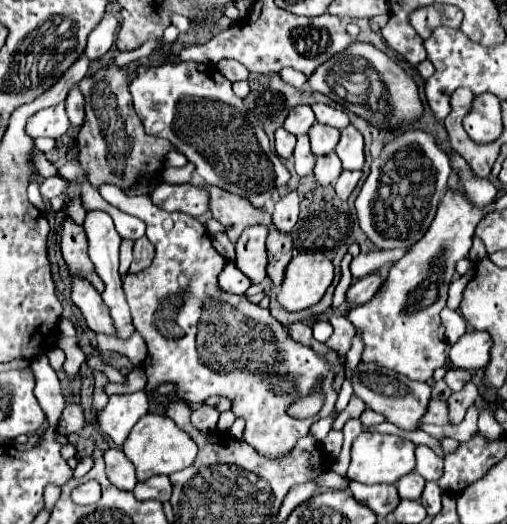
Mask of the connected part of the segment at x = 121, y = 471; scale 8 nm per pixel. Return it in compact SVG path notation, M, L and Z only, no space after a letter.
M107 449L105 451L105 463L107 463L109 481L123 491L133 491L133 487L137 483L135 467L125 457L125 453L121 449Z

